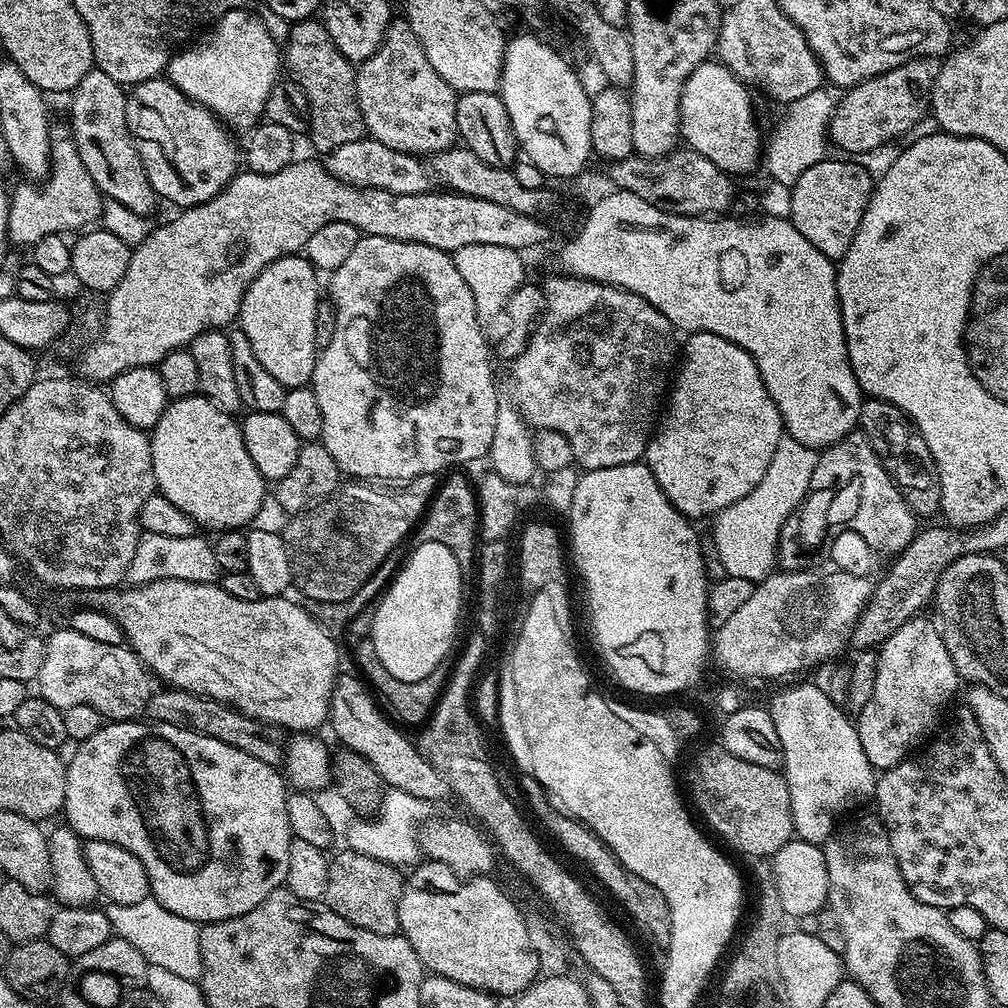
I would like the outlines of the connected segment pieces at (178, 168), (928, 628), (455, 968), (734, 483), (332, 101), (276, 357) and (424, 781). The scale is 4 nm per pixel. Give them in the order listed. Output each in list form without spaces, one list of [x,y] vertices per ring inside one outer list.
[[[167,78],[147,80],[135,85],[127,93],[127,97],[128,129],[136,142],[136,149],[142,158],[142,166],[146,170],[150,186],[161,201],[169,200],[170,203],[177,204],[177,209],[180,210],[197,208],[200,204],[210,202],[210,198],[217,196],[236,177],[237,172],[241,171],[242,152],[237,141],[236,144],[232,141],[233,133],[217,120],[209,108],[195,104]]]
[[[921,614],[898,626],[898,630],[894,630],[894,634],[890,634],[890,638],[886,638],[886,642],[878,648],[878,674],[874,678],[874,694],[870,694],[870,702],[859,709],[860,720],[855,721],[862,750],[866,750],[866,758],[877,770],[898,766],[913,755],[933,735],[932,727],[941,723],[940,715],[956,692],[958,677],[950,658],[950,650],[946,650],[946,642],[942,642],[937,621],[932,618],[927,620],[926,617],[927,615]]]
[[[436,860],[417,863],[411,871],[412,877],[407,877],[398,906],[400,932],[408,939],[410,946],[414,946],[414,954],[418,954],[421,964],[429,973],[480,988],[500,998],[515,998],[538,979],[541,975],[539,953],[533,947],[528,920],[492,878],[465,878]]]
[[[694,332],[685,340],[688,341],[684,344],[684,357],[681,360],[679,357],[678,367],[674,372],[676,393],[672,397],[670,397],[671,395],[667,397],[666,407],[663,409],[664,416],[662,412],[658,420],[658,427],[648,441],[646,463],[648,469],[654,474],[658,486],[666,494],[666,498],[670,498],[672,505],[682,515],[689,518],[697,518],[696,516],[712,518],[717,512],[726,510],[726,506],[738,502],[738,498],[746,498],[746,494],[750,494],[750,490],[754,490],[754,486],[758,486],[758,482],[762,482],[762,474],[766,474],[766,466],[770,466],[770,458],[774,458],[774,450],[778,450],[778,442],[786,433],[782,418],[778,414],[778,406],[774,406],[774,398],[770,398],[770,394],[766,390],[766,386],[762,382],[762,374],[758,374],[758,366],[754,362],[754,358],[750,358],[750,354],[746,354],[746,350],[734,346],[734,342],[730,342],[726,338],[718,338],[718,334],[713,332]]]
[[[309,18],[297,20],[291,25],[288,37],[282,40],[282,68],[287,79],[292,80],[306,94],[308,103],[308,131],[307,139],[312,139],[312,144],[321,154],[338,150],[338,146],[346,146],[346,142],[358,142],[365,139],[366,129],[362,110],[358,106],[358,90],[356,89],[356,68],[353,61],[348,60],[334,46],[334,38],[326,30],[326,26],[319,19]]]
[[[303,255],[283,256],[254,278],[240,307],[239,331],[250,338],[258,362],[262,362],[286,390],[305,387],[316,369],[318,349],[314,342],[314,318],[321,303],[316,276],[317,269]]]
[[[344,675],[336,677],[330,709],[330,725],[332,724],[333,730],[336,731],[339,743],[362,754],[362,758],[370,761],[389,789],[405,791],[406,794],[431,802],[438,802],[444,795],[449,795],[450,789],[444,776],[417,750],[411,739],[407,740],[399,732],[401,729],[385,715],[381,705],[374,699],[373,693],[366,687],[365,681],[359,675],[356,675],[357,677]]]

